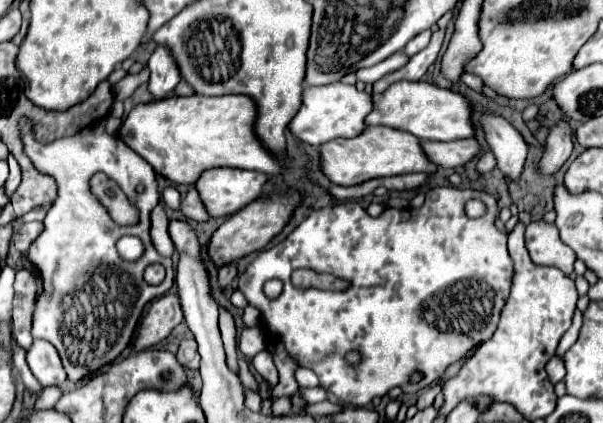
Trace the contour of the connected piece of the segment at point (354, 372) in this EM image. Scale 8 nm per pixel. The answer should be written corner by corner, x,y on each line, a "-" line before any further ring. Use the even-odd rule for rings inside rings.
435,187
435,189
429,189
427,191
427,199
425,199
425,203
423,203
421,209
391,209
391,207
387,207
379,217
371,217
355,201
329,205
329,207
323,207
323,209
313,211
293,233
287,235
285,241
281,241
281,243
273,245
271,249
259,253
257,259
239,277
239,291
247,297
249,305
253,305
253,307
257,307
261,311
265,333
271,339
281,341
285,345
287,353
291,355
291,359
295,359
299,367
307,367
307,369
315,371
315,375
321,381
321,387
327,393
331,393
333,397
341,399
341,403
347,403
347,405
353,405
353,407
365,407
365,405
371,403
373,397
387,395
393,387
403,387
405,383
407,383
407,393
415,393
415,391
421,391
423,387
429,387
435,381
439,381
441,375
445,373
445,369
451,363
455,363
457,359
461,359
473,345
477,345
481,341
487,341
493,335
493,331
497,329
497,321
499,321
501,309
503,309
503,305
505,305
505,301
509,297
511,275
513,275
513,261
511,261
511,257
507,253
507,235
501,233
495,227
497,215
499,215
499,205
497,205
497,199
493,195
489,195
485,191
459,189
459,187
-
469,199
481,199
487,205
487,215
483,215
479,219
469,219
465,215
465,211
463,211
465,201
469,201
-
295,269
311,269
311,271
319,271
319,273
331,273
335,277
349,279
351,281
351,287
347,291
323,291
323,289
317,289
317,287
307,287
307,289
295,287
291,283
291,273
-
269,279
281,279
283,281
283,293
277,299
269,299
263,293
263,283
269,281
-
349,351
357,351
361,355
359,363
351,365
351,363
345,361
345,355
-
415,371
421,371
423,373
423,379
417,381
417,383
411,383
411,375

